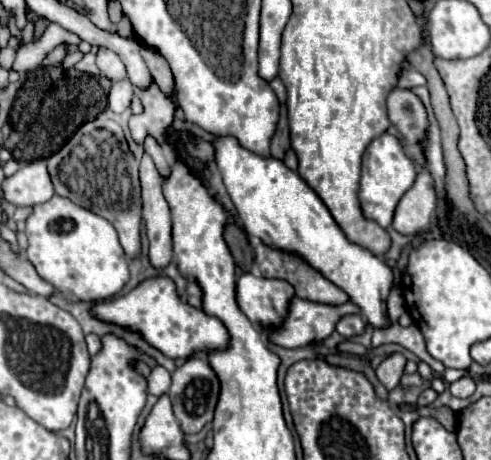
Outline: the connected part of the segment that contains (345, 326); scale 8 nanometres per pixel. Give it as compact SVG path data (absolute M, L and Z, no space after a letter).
M349 314L349 316L341 316L335 330L343 336L343 338L351 338L355 334L361 334L365 330L365 320L357 314Z

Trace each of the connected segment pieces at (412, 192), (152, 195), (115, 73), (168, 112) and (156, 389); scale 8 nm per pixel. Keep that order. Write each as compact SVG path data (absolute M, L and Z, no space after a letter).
M421 170L415 184L399 200L391 228L403 236L415 236L429 226L435 210L435 188L429 172Z
M143 154L139 166L143 190L143 220L149 238L149 260L155 268L165 268L171 258L171 212L163 196L163 178L159 176L149 154Z
M103 46L97 52L97 66L101 70L101 76L109 78L111 82L123 80L127 76L125 64L121 62L121 58L115 52L111 52L109 48L103 48Z
M153 82L147 90L141 92L141 102L145 112L139 116L131 116L129 128L133 134L133 140L143 144L145 136L151 134L157 138L159 144L165 140L165 128L173 122L175 112L175 96L165 96L159 86Z
M153 366L151 374L145 380L147 380L147 392L155 396L165 394L171 386L171 374L163 366Z

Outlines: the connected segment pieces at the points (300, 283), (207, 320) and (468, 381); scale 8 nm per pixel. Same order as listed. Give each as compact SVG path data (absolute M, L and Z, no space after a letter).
M251 238L251 246L253 246L253 256L255 256L255 262L261 270L261 276L265 278L281 278L281 280L287 280L293 288L295 288L295 294L299 298L305 298L305 300L311 300L311 302L321 302L321 304L329 304L329 306L339 306L339 304L345 304L349 302L349 296L339 288L335 286L331 280L327 280L321 272L317 272L313 266L309 266L301 256L293 254L293 252L283 252L283 250L275 250L275 248L269 248L267 244L263 244L259 238Z
M169 276L143 280L137 288L113 300L91 302L91 314L105 324L117 324L137 332L149 346L173 360L187 360L197 352L225 350L229 346L229 332L225 324L215 316L205 314L201 308L189 306L187 300L181 300L175 282Z
M465 376L465 378L459 378L457 382L451 384L451 394L457 396L457 398L469 398L473 392L475 392L475 380Z

